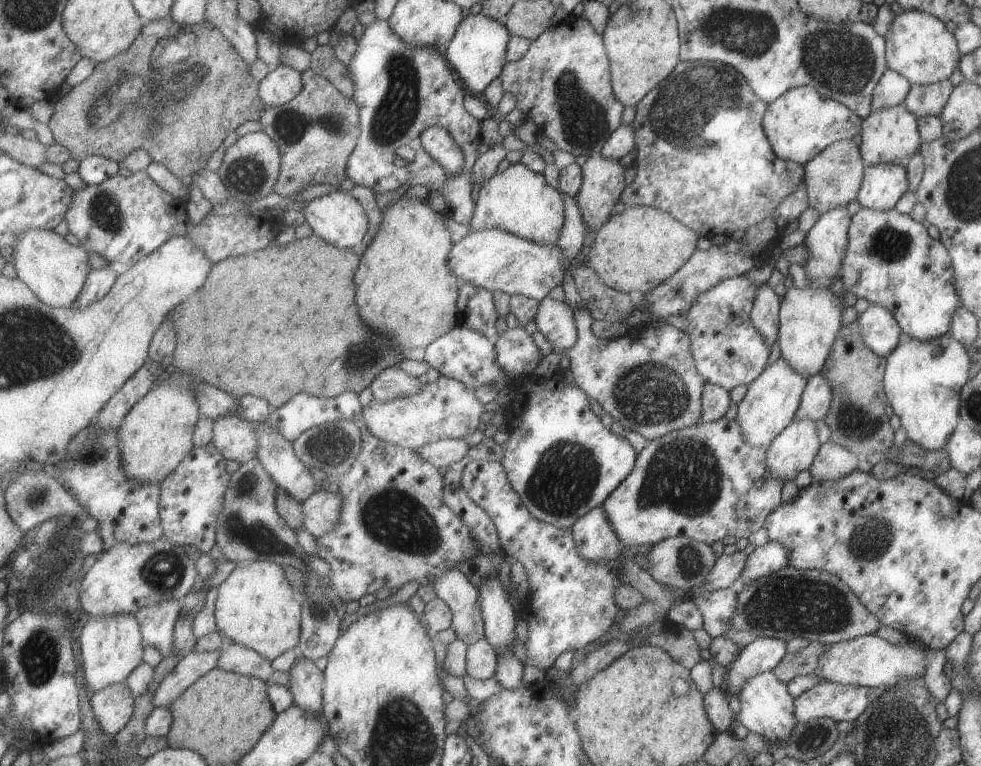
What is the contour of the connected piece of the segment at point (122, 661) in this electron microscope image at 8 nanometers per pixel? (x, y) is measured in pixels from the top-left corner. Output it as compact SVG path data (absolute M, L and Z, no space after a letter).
M116 614L108 618L91 617L79 634L83 650L83 668L88 685L97 693L108 686L126 683L144 664L144 650L148 645L143 624L137 615Z

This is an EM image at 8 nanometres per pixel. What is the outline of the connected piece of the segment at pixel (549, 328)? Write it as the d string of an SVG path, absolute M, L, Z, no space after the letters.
M545 298L541 301L540 314L536 322L539 330L556 346L556 353L566 353L578 344L580 330L575 308L566 301Z

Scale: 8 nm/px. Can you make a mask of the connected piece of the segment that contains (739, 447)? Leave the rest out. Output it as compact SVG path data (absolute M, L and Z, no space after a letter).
M722 417L714 422L700 422L656 440L650 439L644 450L638 452L635 469L603 502L602 508L626 548L652 546L678 535L706 544L722 541L724 536L748 539L765 526L768 514L783 502L782 484L786 481L776 480L770 474L766 466L767 452L767 446L752 446L744 440L736 419L730 421Z

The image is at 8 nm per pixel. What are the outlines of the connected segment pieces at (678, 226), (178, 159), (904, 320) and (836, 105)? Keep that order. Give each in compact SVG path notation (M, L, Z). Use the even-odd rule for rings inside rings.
M649 206L630 207L619 214L612 215L611 220L593 237L590 237L589 240L593 242L593 245L588 251L588 262L606 286L639 296L654 290L656 286L660 286L681 266L684 266L684 263L688 262L697 249L696 244L699 238L691 228L684 226L682 222L678 222L665 210Z
M170 16L157 21L147 21L144 32L138 37L138 40L128 52L123 52L116 58L97 65L96 71L86 81L73 87L65 97L59 98L54 116L49 123L57 142L63 144L66 148L70 148L74 158L81 163L86 158L96 155L104 155L118 162L124 162L136 149L146 149L153 156L155 162L164 164L174 175L183 180L188 176L200 174L200 172L210 168L211 159L222 148L226 138L230 134L236 133L240 126L248 126L248 121L250 120L261 122L264 114L267 113L268 107L267 102L264 102L261 95L261 81L253 74L252 65L240 54L235 43L222 30L210 23L196 23L184 26L184 24L176 22ZM154 125L157 128L154 131L150 130L150 127Z
M861 208L858 214L851 216L850 228L848 229L848 248L846 249L846 254L844 254L842 268L840 268L840 279L848 292L852 292L852 294L855 294L859 298L865 298L870 303L884 306L884 308L889 310L892 316L896 318L896 322L898 322L902 333L906 333L909 337L918 340L932 340L933 338L949 334L950 326L952 326L952 318L954 318L956 310L958 310L961 305L960 296L958 296L956 286L954 286L954 280L956 280L955 270L952 266L952 260L950 254L948 254L948 250L946 250L946 246L942 244L942 241L932 239L921 222L916 222L911 215L900 214L895 208L887 211Z
M802 85L768 103L762 128L778 158L805 165L836 141L860 134L862 118L844 104L824 98L814 87Z

